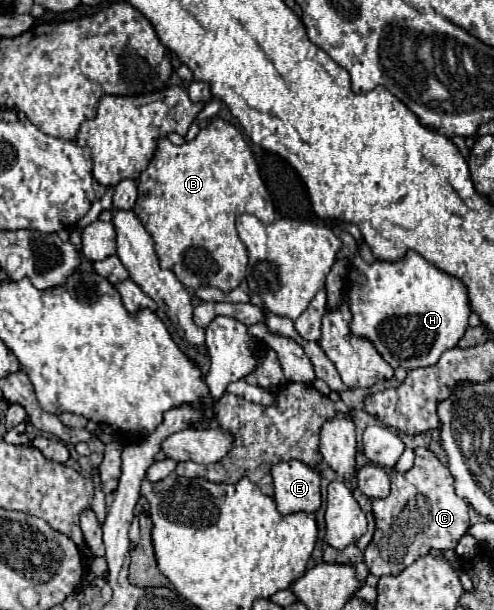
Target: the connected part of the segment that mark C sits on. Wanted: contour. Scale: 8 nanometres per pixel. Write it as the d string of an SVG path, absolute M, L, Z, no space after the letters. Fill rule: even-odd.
M414 449L416 459L412 469L406 473L392 471L392 491L384 499L372 501L372 511L376 517L374 539L364 551L364 563L376 577L398 575L402 569L412 565L416 559L432 549L454 549L458 539L468 531L468 503L456 495L454 479L446 465L426 449ZM408 503L408 513L402 509Z

